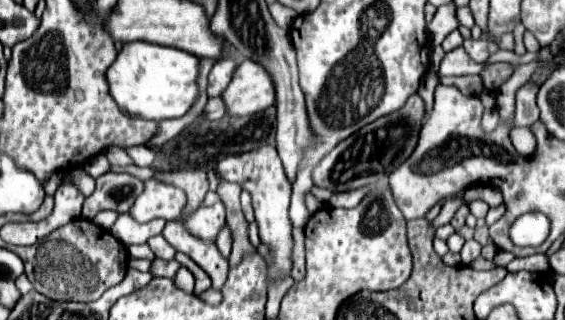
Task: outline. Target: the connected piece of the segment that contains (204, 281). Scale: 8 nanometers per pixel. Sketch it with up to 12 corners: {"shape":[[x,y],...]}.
{"shape":[[177,253],[181,265],[195,275],[194,294],[199,296],[211,287],[205,271],[187,255]]}

